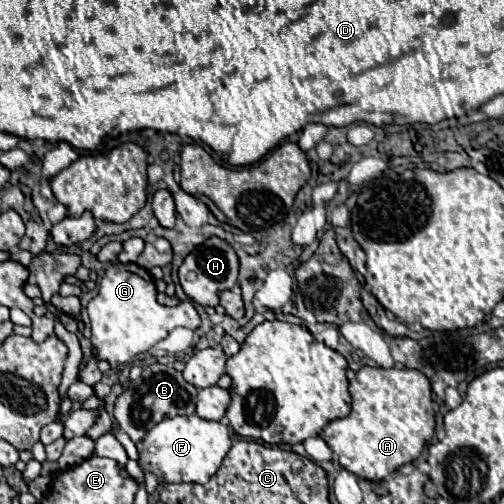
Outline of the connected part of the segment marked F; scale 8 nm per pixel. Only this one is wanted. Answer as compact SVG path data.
M199 415L165 419L159 425L155 425L141 443L137 443L141 469L155 473L161 483L193 481L203 485L217 473L229 449L231 449L229 427L221 421L201 419Z

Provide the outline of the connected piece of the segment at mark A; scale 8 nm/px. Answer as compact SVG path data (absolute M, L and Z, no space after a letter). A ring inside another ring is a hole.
M361 367L355 373L355 379L349 385L351 393L351 413L345 419L335 419L327 423L321 437L333 449L335 461L339 461L347 471L355 473L359 479L381 481L399 467L413 463L425 445L435 435L435 409L433 409L433 391L429 379L415 369L383 369L383 367Z

